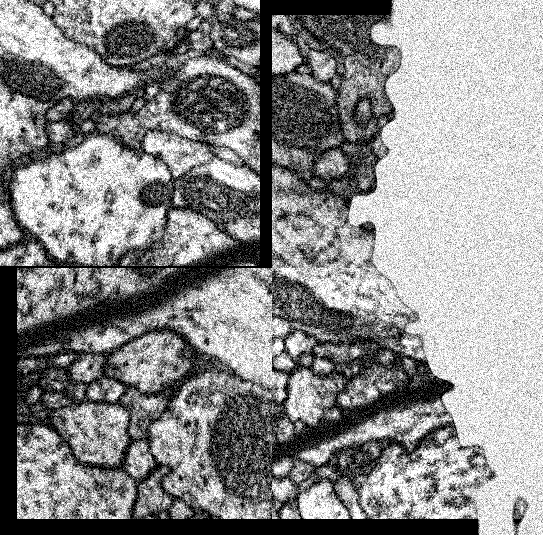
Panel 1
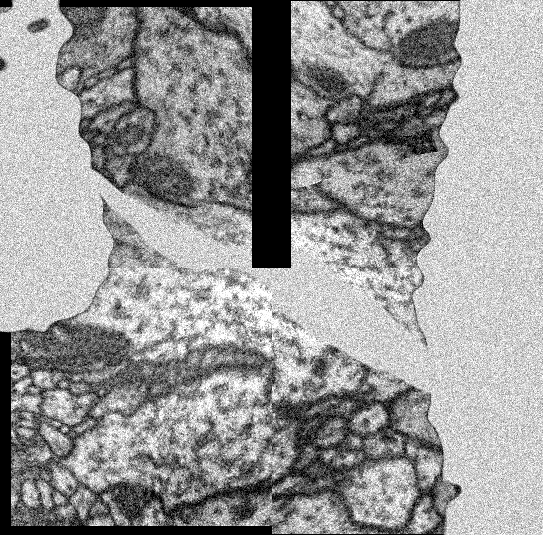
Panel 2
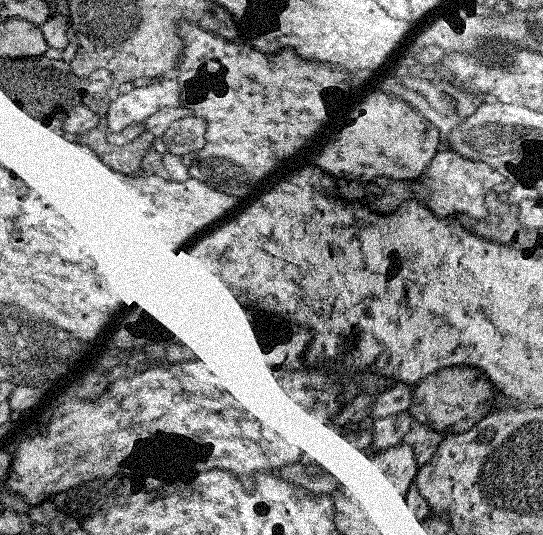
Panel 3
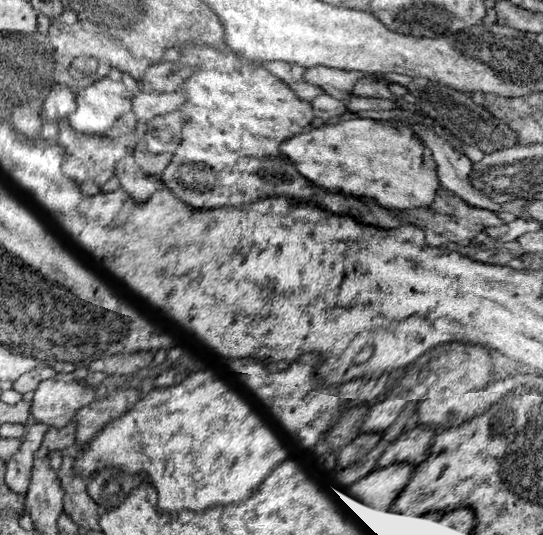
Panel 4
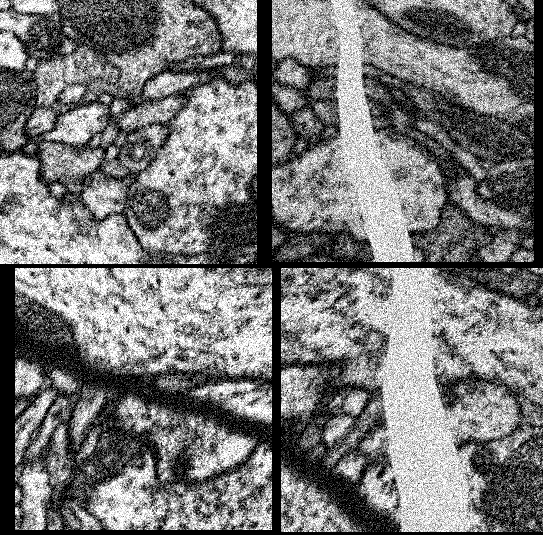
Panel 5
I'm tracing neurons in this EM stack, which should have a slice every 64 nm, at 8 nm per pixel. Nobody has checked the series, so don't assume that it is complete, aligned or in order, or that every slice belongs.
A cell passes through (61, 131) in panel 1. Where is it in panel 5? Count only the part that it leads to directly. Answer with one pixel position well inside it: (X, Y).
(305, 122)

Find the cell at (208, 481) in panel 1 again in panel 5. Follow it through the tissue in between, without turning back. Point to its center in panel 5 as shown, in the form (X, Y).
(514, 496)

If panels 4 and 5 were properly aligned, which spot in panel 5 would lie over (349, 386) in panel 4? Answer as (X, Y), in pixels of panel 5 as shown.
(333, 399)

